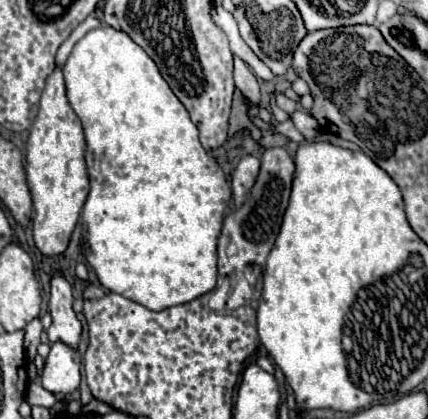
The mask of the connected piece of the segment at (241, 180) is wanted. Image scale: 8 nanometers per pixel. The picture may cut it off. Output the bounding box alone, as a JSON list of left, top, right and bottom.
[232,155,260,207]

